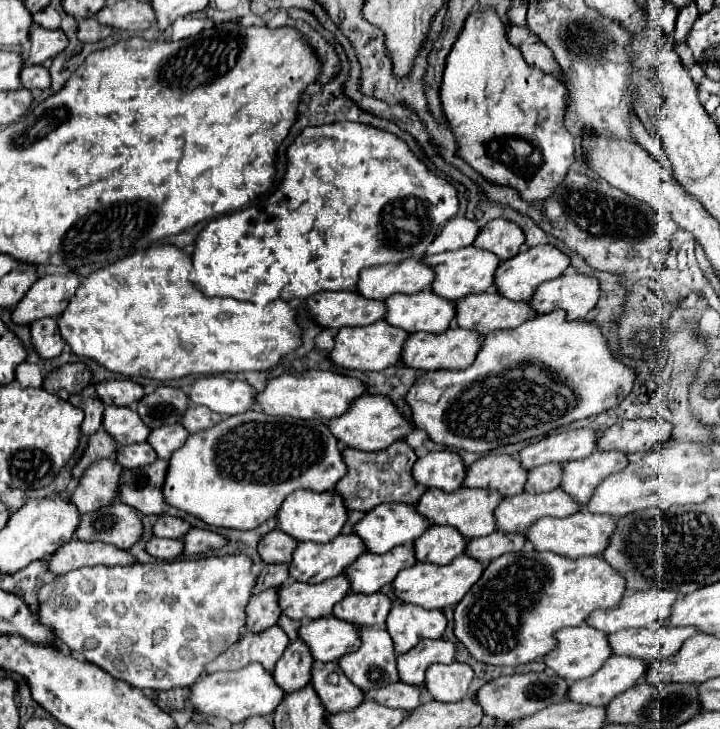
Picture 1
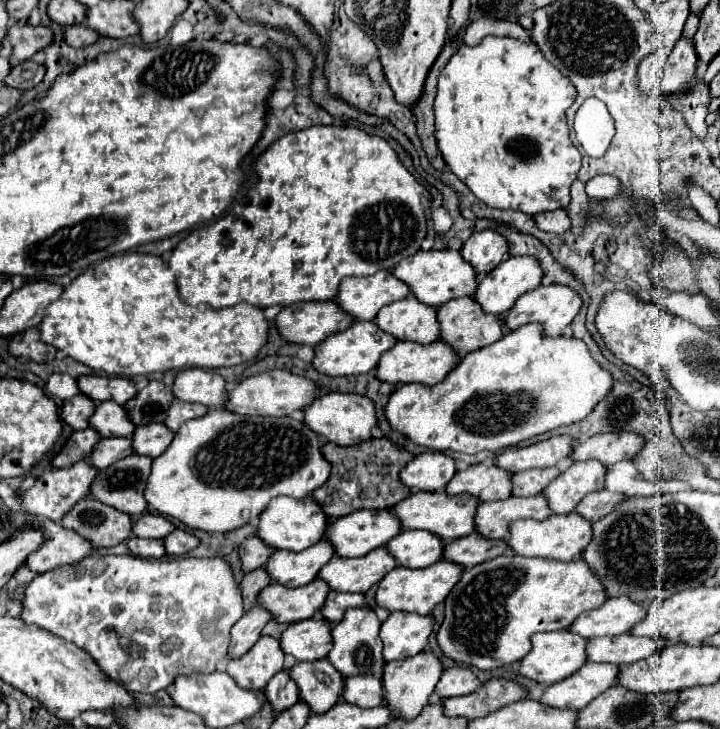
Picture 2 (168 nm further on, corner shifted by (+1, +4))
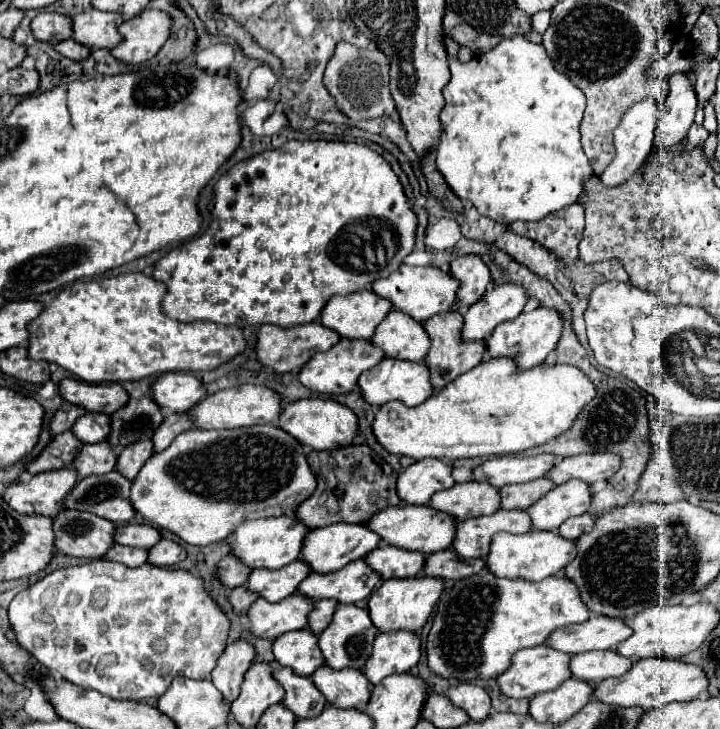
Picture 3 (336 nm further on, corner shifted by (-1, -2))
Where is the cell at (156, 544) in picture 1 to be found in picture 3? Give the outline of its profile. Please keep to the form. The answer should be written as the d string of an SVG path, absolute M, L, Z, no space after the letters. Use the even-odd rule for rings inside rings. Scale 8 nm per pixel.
M114 544L106 552L106 560L114 560L120 564L128 564L128 566L142 566L148 562L148 552L142 548L130 548L130 546Z

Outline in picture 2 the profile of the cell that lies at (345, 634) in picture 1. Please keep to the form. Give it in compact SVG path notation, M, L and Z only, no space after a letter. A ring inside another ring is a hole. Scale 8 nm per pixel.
M324 618L314 620L300 620L296 624L290 624L282 638L280 638L282 650L292 654L296 660L322 660L332 650L332 628L330 622L324 622Z

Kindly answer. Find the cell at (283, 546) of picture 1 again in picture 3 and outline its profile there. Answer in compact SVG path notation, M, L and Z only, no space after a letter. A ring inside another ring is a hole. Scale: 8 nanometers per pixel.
M228 554L226 558L220 560L218 568L216 568L216 576L222 582L224 588L238 588L246 584L246 578L250 574L250 568L244 566L240 560L236 560L236 556Z

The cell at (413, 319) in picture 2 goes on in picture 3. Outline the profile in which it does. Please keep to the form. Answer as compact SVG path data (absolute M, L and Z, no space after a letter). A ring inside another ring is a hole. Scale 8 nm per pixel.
M390 310L378 324L372 342L382 348L384 356L408 362L424 362L430 348L430 338L422 324L396 310Z

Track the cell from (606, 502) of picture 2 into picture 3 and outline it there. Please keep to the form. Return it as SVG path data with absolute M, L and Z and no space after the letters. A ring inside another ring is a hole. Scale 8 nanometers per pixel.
M582 514L582 516L574 516L570 520L566 520L560 528L558 534L566 540L576 540L580 534L590 532L594 528L594 516L590 514Z

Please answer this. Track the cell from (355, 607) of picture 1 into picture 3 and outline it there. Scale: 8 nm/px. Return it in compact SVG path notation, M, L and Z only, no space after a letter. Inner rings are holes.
M316 600L312 612L308 614L308 630L320 634L328 626L336 604L338 604L336 600Z

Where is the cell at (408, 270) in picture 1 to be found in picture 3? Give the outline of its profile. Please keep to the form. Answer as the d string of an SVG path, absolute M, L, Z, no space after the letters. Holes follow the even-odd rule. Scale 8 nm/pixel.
M370 290L334 296L320 312L320 324L348 340L370 340L374 328L392 310L392 304Z

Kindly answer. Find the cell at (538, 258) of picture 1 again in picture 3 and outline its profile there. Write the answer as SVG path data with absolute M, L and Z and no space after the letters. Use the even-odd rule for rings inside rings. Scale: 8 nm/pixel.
M500 284L488 290L466 314L462 326L462 340L486 340L492 330L508 320L514 320L524 304L528 302L526 292L518 284Z

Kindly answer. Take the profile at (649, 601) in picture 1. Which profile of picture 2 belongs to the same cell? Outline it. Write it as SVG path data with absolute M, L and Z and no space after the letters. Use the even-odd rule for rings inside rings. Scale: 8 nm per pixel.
M608 598L600 608L586 610L576 618L570 626L572 632L584 638L598 638L598 636L618 636L638 622L644 620L644 606L642 602L632 602L630 598Z

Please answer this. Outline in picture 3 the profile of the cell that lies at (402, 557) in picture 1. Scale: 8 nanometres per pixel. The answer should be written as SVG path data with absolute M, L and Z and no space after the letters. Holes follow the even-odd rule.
M354 560L330 574L308 574L298 590L310 600L330 598L336 602L354 604L366 598L378 582L380 576L372 568L368 568L364 560Z

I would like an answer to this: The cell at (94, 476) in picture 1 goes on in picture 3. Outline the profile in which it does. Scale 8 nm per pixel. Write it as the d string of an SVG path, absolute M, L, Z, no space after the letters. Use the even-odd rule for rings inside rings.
M70 468L60 472L36 474L30 482L14 482L6 486L6 502L22 514L56 516L62 510L64 496L72 490L78 476Z

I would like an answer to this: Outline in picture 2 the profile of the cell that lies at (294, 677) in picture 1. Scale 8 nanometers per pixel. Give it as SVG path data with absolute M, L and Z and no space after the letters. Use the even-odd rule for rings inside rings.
M284 668L280 674L274 674L266 686L266 698L272 704L274 712L282 712L300 700L300 690L296 690L296 682L288 678L288 670Z

